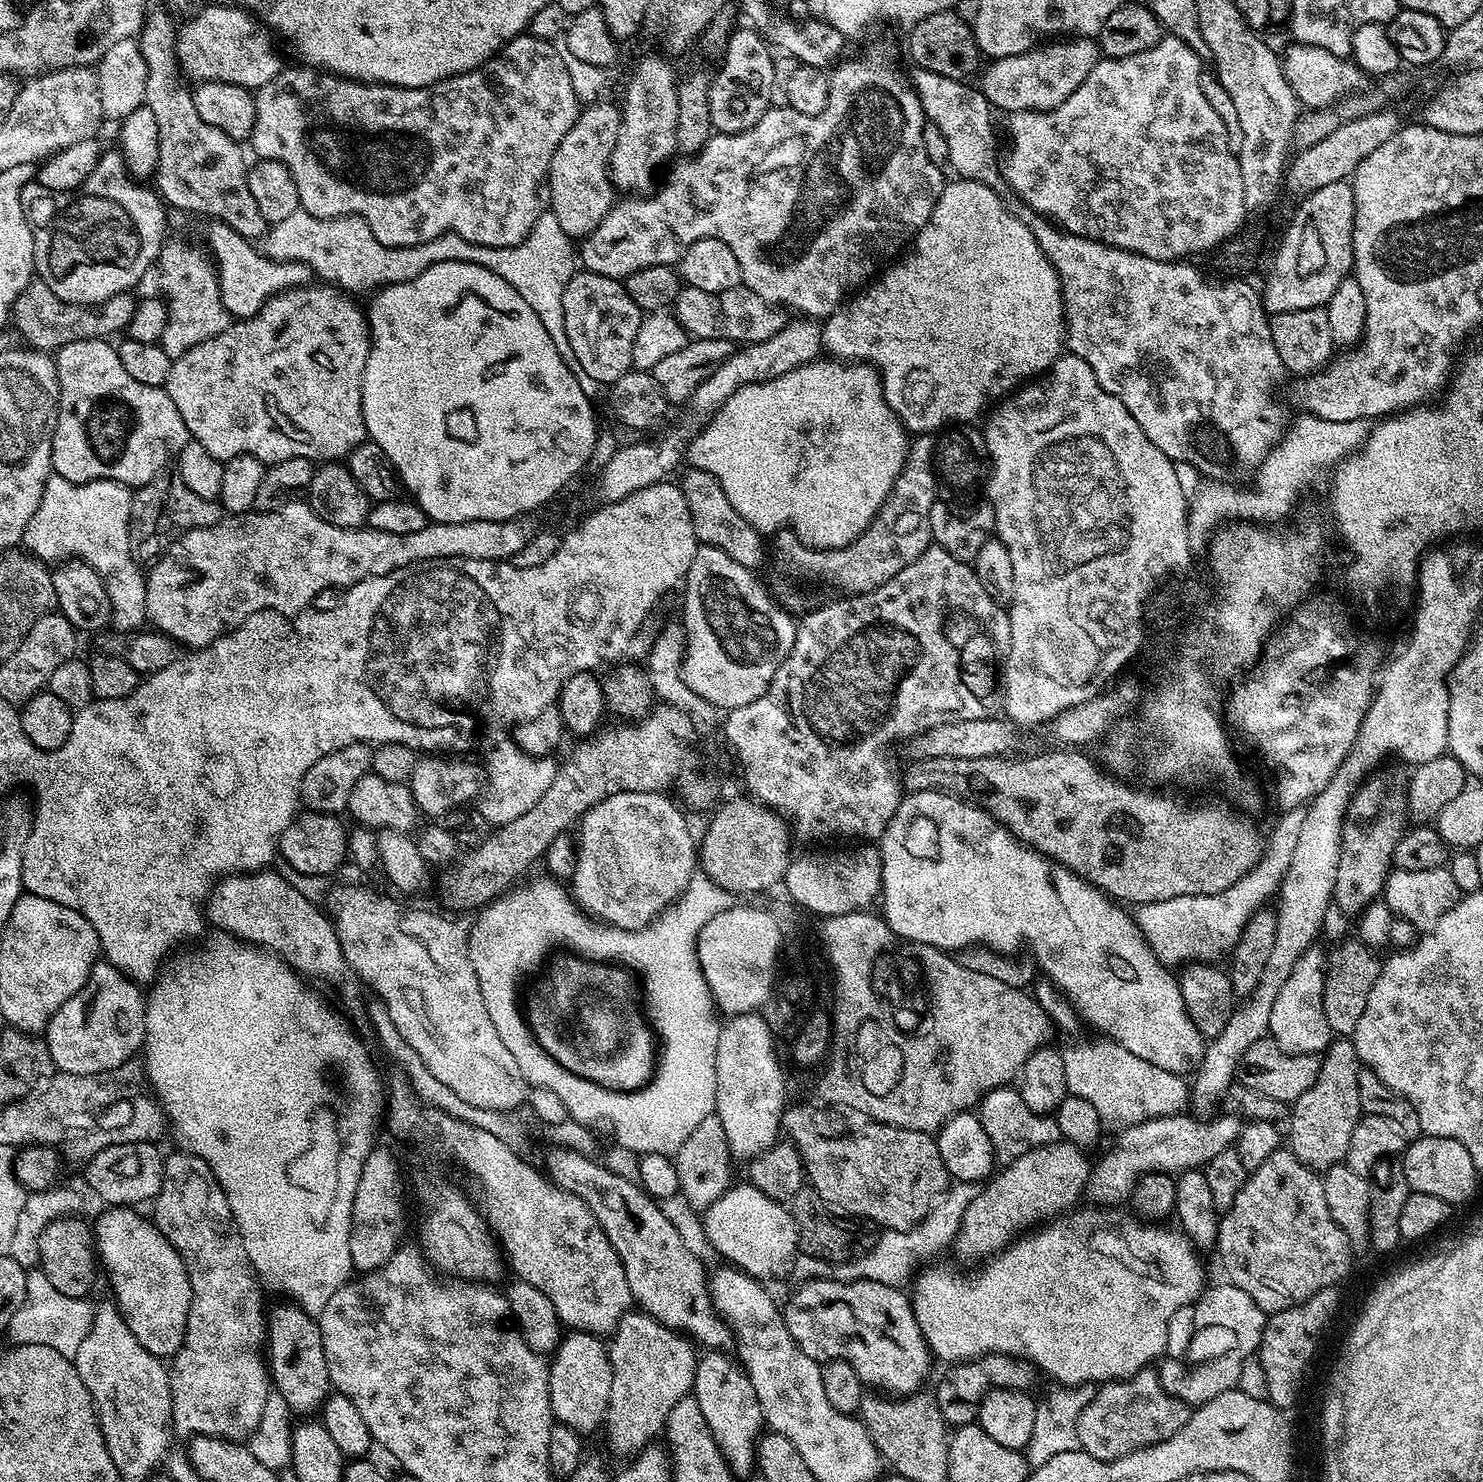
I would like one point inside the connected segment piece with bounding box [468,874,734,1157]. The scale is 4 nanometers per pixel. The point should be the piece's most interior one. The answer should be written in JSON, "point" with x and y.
{"point":[513,935]}

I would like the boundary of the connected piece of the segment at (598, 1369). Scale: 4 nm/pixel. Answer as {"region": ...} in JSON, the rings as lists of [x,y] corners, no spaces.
{"region":[[[569,1331],[556,1347],[548,1365],[553,1417],[579,1434],[592,1432],[599,1424],[601,1427],[608,1415],[612,1367],[608,1344],[600,1340],[603,1339],[594,1332]]]}

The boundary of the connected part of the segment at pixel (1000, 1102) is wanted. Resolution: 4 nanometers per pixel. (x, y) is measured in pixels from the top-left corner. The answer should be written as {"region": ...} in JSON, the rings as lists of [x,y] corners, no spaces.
{"region":[[[1012,1086],[985,1092],[978,1105],[978,1115],[986,1138],[990,1138],[992,1155],[1001,1165],[1010,1164],[1022,1154],[1047,1144],[1061,1143],[1060,1127],[1055,1115],[1035,1112],[1022,1102],[1022,1094]]]}

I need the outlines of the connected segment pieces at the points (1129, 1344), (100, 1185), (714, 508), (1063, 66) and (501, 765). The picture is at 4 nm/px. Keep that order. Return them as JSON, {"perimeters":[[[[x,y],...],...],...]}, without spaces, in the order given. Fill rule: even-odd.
{"perimeters":[[[[1116,1206],[1087,1207],[1069,1210],[1035,1230],[1025,1231],[1019,1238],[1013,1239],[1012,1243],[1003,1248],[1001,1252],[985,1259],[979,1265],[980,1272],[959,1272],[958,1269],[951,1268],[948,1264],[932,1264],[929,1268],[922,1270],[920,1268],[910,1284],[910,1299],[914,1318],[926,1338],[928,1350],[933,1357],[937,1361],[949,1360],[947,1363],[955,1366],[993,1354],[1019,1356],[1020,1359],[1027,1360],[1033,1368],[1039,1370],[1043,1375],[1045,1372],[1046,1375],[1053,1376],[1056,1379],[1053,1381],[1060,1386],[1088,1386],[1084,1384],[1099,1386],[1109,1380],[1129,1380],[1134,1374],[1143,1372],[1152,1366],[1152,1363],[1155,1365],[1169,1351],[1169,1349],[1167,1350],[1168,1327],[1171,1326],[1176,1312],[1182,1311],[1186,1306],[1188,1308],[1194,1305],[1206,1288],[1204,1264],[1200,1261],[1201,1253],[1196,1245],[1175,1227],[1172,1227],[1173,1229],[1160,1228],[1164,1226],[1156,1222],[1145,1222],[1128,1210],[1120,1212],[1124,1210]]],[[[153,1142],[134,1143],[109,1143],[110,1146],[98,1151],[97,1149],[85,1163],[84,1176],[87,1184],[110,1206],[138,1206],[140,1202],[155,1199],[161,1190],[161,1182],[164,1177],[164,1154],[159,1151]]],[[[685,467],[679,473],[678,487],[686,498],[686,506],[690,510],[690,522],[694,522],[694,534],[701,545],[709,544],[734,558],[738,566],[759,569],[759,564],[764,560],[765,537],[734,506],[730,506],[730,498],[722,490],[722,486],[706,470]],[[684,472],[684,473],[683,473]],[[681,475],[681,476],[680,476]]],[[[1064,38],[1059,42],[1044,42],[1022,54],[992,60],[989,68],[983,69],[984,78],[978,87],[993,109],[1013,112],[1048,112],[1062,106],[1102,59],[1099,43],[1092,38]]],[[[512,742],[498,745],[488,756],[486,791],[478,804],[478,811],[485,816],[489,825],[508,824],[526,814],[526,810],[530,810],[530,806],[534,806],[534,802],[538,802],[538,798],[550,790],[550,782],[555,778],[558,767],[557,761],[554,761],[552,758],[526,754]]]]}

